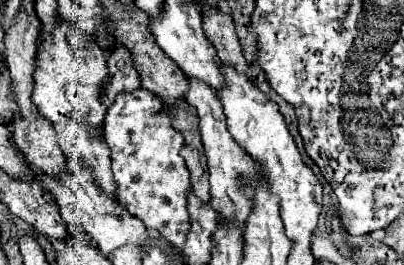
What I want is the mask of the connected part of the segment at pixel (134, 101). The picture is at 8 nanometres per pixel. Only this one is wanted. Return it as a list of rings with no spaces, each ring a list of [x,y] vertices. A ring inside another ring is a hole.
[[[139,87],[137,91],[117,95],[115,103],[107,109],[105,115],[105,141],[111,149],[111,161],[113,161],[113,175],[117,187],[119,203],[135,217],[139,217],[149,229],[155,229],[159,235],[163,235],[169,243],[173,243],[177,249],[185,245],[185,239],[191,229],[189,209],[187,209],[187,191],[189,191],[189,169],[185,167],[185,159],[181,159],[181,149],[185,147],[185,139],[179,131],[171,127],[171,119],[165,113],[165,105],[157,95],[149,89]]]

